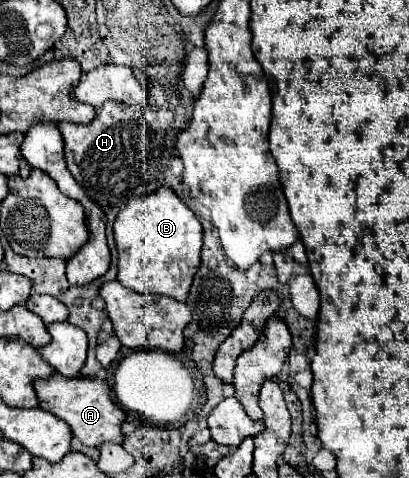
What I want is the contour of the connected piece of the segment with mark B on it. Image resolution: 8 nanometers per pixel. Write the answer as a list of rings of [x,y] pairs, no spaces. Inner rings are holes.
[[[166,186],[154,194],[130,198],[114,222],[118,248],[118,282],[140,294],[164,294],[186,300],[194,274],[200,268],[202,224],[194,212]]]

